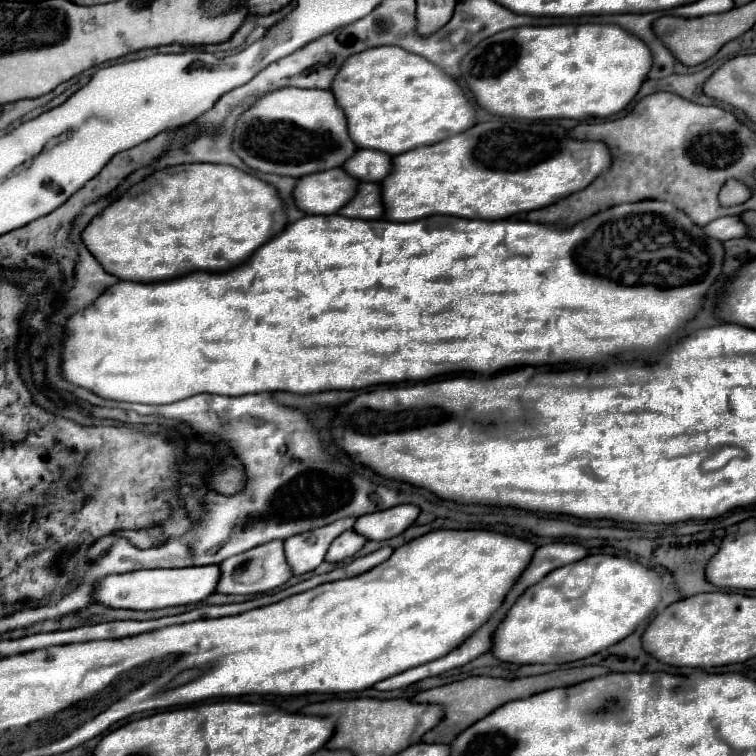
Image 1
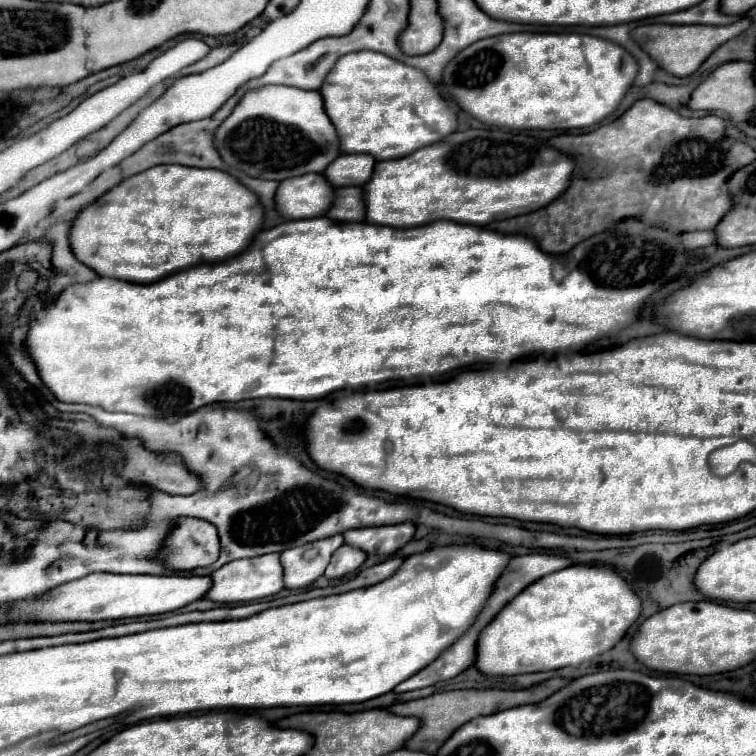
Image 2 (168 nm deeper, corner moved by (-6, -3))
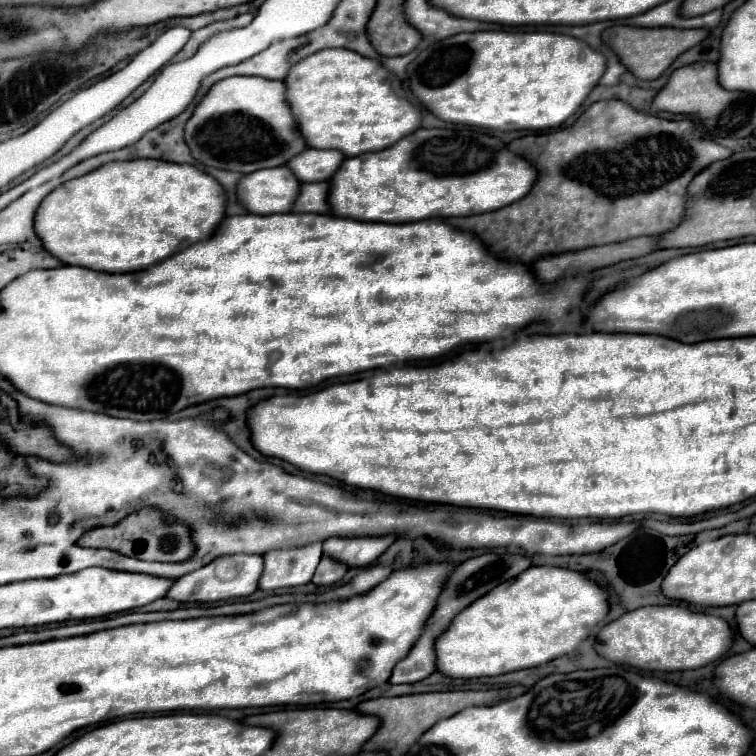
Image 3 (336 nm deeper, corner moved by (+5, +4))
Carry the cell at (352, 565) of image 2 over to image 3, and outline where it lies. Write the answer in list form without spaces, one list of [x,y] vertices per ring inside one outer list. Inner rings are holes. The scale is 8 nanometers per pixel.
[[[322,557],[312,581],[314,581],[314,585],[332,585],[332,583],[340,581],[346,575],[346,571],[348,571],[348,567],[340,565],[340,561],[332,561],[332,557]]]

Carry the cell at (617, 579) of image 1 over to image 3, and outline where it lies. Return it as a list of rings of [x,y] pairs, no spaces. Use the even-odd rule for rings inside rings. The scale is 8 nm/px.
[[[552,565],[530,567],[528,571],[520,573],[520,577],[504,581],[504,585],[492,589],[488,597],[480,597],[480,601],[464,609],[460,617],[454,617],[452,625],[436,641],[436,657],[438,657],[436,665],[440,673],[464,679],[492,677],[518,669],[538,667],[558,657],[572,655],[590,635],[598,633],[606,625],[604,619],[608,611],[610,611],[608,593],[588,575]]]

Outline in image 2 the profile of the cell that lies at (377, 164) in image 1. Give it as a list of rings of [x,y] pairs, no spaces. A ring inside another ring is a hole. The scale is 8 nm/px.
[[[341,154],[325,168],[323,176],[337,188],[363,186],[371,178],[373,166],[375,160],[367,154]]]

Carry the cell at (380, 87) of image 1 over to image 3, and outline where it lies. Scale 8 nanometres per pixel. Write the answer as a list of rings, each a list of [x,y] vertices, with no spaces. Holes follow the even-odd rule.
[[[324,49],[298,61],[286,81],[288,103],[310,147],[338,149],[348,157],[392,147],[422,127],[422,113],[402,89],[400,79],[376,59],[348,49]]]

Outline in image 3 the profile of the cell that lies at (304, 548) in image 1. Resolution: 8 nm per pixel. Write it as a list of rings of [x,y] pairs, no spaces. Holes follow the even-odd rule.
[[[320,541],[306,547],[268,551],[264,555],[264,573],[260,577],[260,589],[274,591],[280,587],[298,587],[308,583],[320,557]]]

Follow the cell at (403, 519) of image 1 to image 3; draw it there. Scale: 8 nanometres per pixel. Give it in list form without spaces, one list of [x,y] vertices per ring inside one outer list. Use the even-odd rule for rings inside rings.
[[[394,535],[384,537],[330,537],[322,543],[326,555],[350,565],[370,565],[374,563],[394,541]]]

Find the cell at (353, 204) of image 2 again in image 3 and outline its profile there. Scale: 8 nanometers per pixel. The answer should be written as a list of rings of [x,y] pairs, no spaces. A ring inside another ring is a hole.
[[[304,183],[294,203],[296,213],[330,213],[330,183]]]

